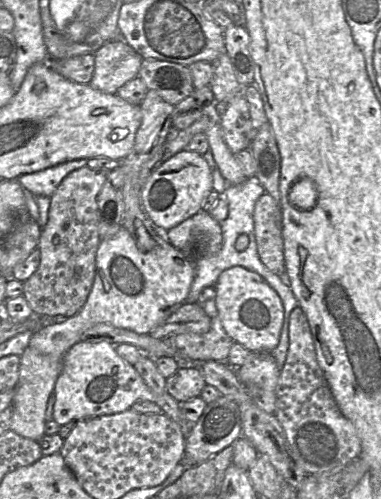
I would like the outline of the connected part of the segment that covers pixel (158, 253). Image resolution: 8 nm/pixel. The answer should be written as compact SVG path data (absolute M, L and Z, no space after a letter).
M121 227L114 236L101 241L98 247L93 286L81 310L63 322L43 326L36 330L29 341L29 347L46 355L63 357L74 344L82 341L82 335L89 328L98 323L107 323L139 334L150 333L186 303L194 276L194 258L175 248L168 240L158 242L158 246L151 251L142 252L135 238L124 227Z

